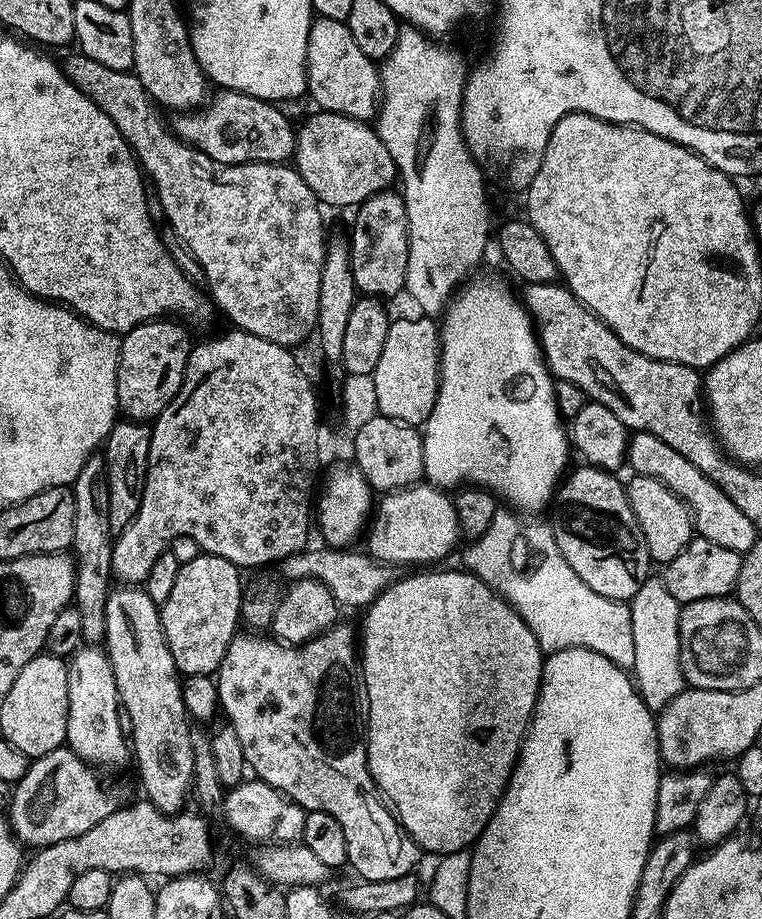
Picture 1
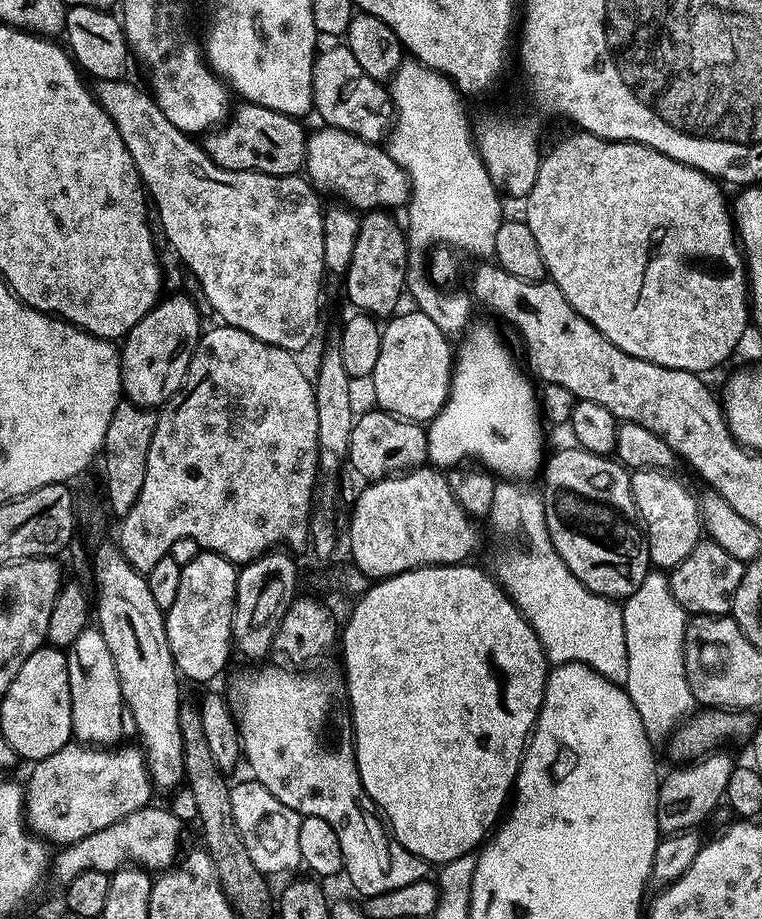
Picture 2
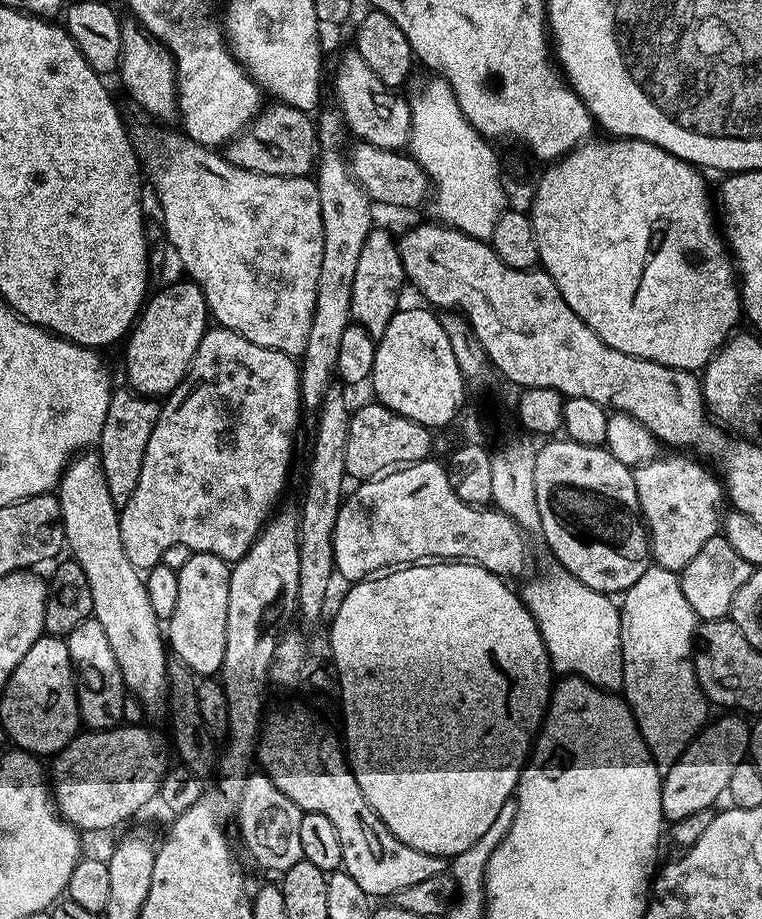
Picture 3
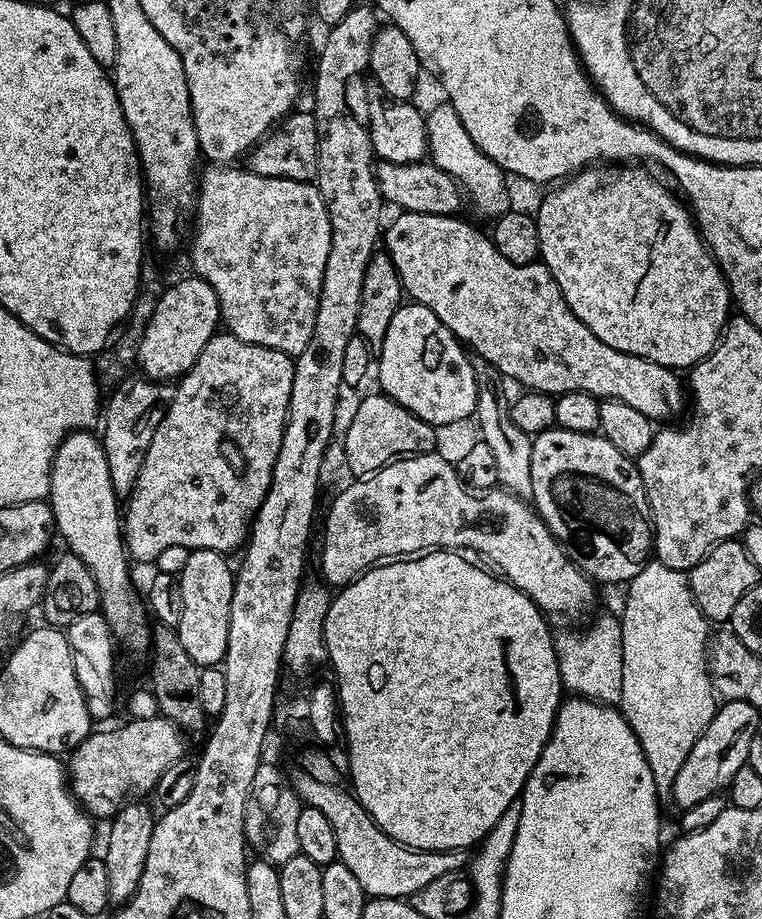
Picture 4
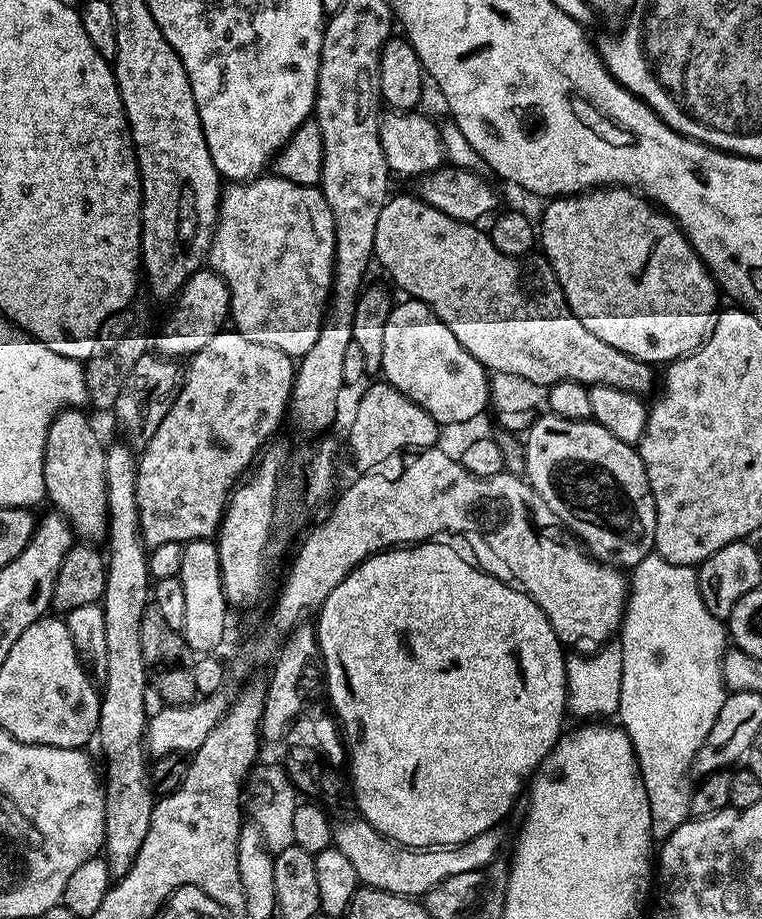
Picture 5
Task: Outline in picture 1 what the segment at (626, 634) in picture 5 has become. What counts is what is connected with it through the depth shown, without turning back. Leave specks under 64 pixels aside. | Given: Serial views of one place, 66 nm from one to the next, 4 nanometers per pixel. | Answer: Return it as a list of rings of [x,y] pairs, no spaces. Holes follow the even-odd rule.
[[[645,579],[632,596],[630,607],[634,638],[634,662],[630,672],[634,677],[634,688],[645,709],[659,710],[667,706],[686,688],[685,678],[680,672],[680,635],[676,625],[680,617],[681,605],[665,591],[659,579]]]

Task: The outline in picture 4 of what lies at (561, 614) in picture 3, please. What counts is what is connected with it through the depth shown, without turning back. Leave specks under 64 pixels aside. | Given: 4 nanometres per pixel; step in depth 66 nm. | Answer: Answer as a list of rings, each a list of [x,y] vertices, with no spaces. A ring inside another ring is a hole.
[[[600,616],[585,632],[557,631],[554,643],[560,682],[569,693],[586,700],[599,700],[602,704],[619,705],[622,694],[622,626],[617,617]]]

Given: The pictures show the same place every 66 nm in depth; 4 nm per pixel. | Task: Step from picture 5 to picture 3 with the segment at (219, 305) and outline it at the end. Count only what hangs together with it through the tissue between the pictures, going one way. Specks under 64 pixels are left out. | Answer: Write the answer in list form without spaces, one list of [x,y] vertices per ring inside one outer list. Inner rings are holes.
[[[180,278],[177,284],[166,285],[164,292],[154,296],[145,303],[132,331],[126,337],[128,349],[124,352],[124,368],[128,371],[127,387],[131,391],[149,398],[164,398],[187,376],[194,354],[209,327],[210,313],[202,290],[187,278]]]

